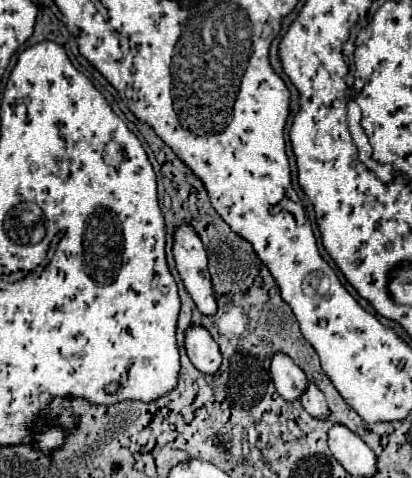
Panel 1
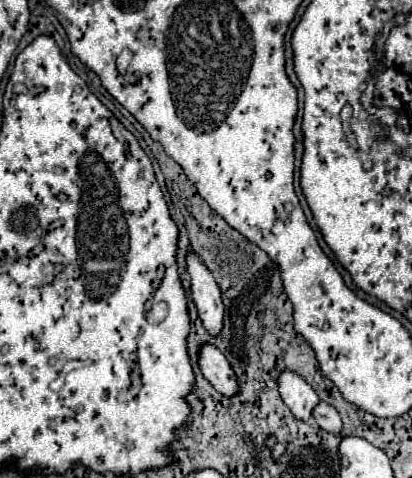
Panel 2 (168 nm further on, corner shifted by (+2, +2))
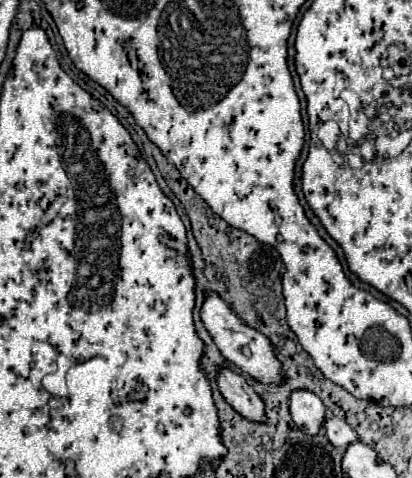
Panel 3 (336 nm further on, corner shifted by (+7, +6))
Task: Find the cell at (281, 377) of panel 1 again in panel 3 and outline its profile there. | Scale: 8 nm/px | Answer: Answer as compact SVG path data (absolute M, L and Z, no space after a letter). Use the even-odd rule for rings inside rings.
M296 390L290 396L290 414L304 434L316 436L326 420L326 406L314 392Z

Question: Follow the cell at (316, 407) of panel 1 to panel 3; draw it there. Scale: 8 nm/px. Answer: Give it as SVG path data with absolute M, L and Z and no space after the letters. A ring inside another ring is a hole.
M328 418L328 420L324 422L324 430L326 430L328 440L330 440L336 448L340 448L340 450L344 450L348 444L354 444L354 442L358 440L356 430L354 430L352 426L348 426L348 424L346 424L344 420L340 420L340 418Z

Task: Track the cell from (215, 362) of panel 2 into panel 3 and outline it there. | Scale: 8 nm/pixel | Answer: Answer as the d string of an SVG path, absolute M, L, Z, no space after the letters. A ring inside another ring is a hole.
M224 368L218 374L218 386L220 386L220 392L226 398L226 402L246 420L252 420L252 422L266 420L262 398L254 392L254 388L248 382L244 382L244 378L240 374Z

